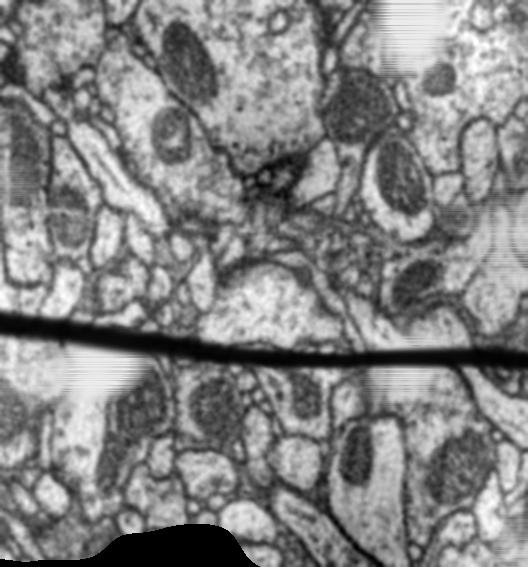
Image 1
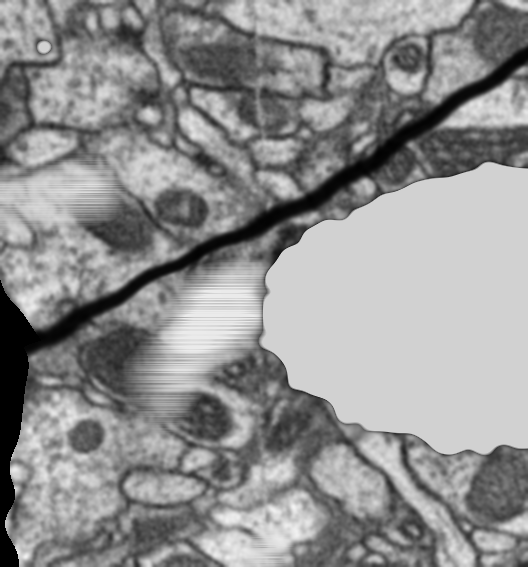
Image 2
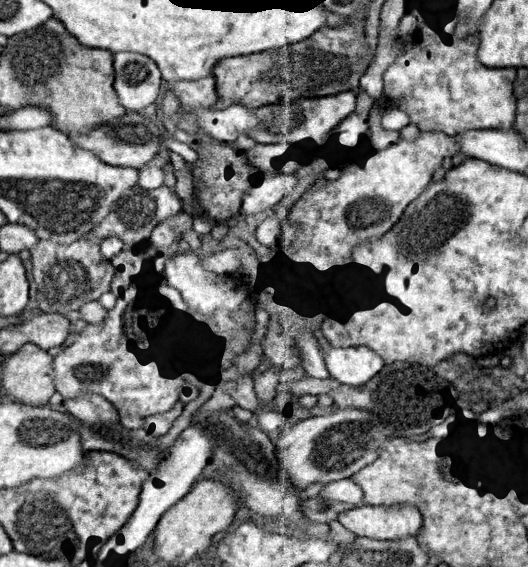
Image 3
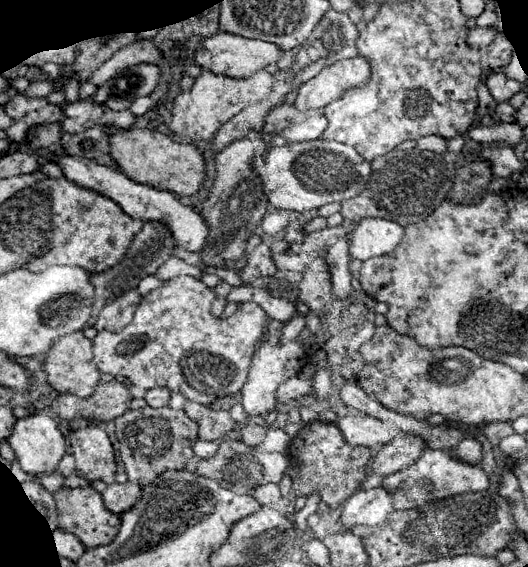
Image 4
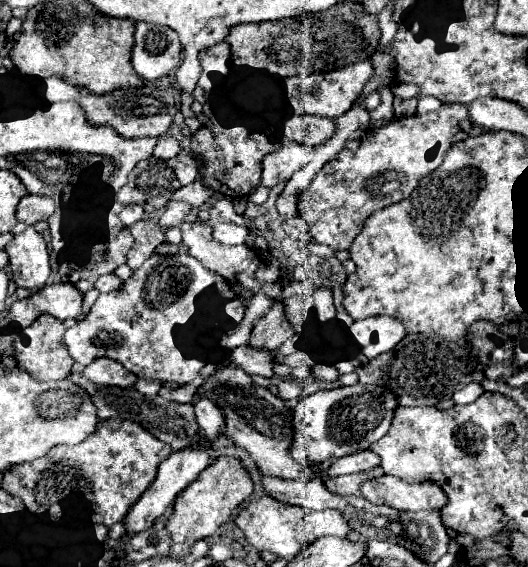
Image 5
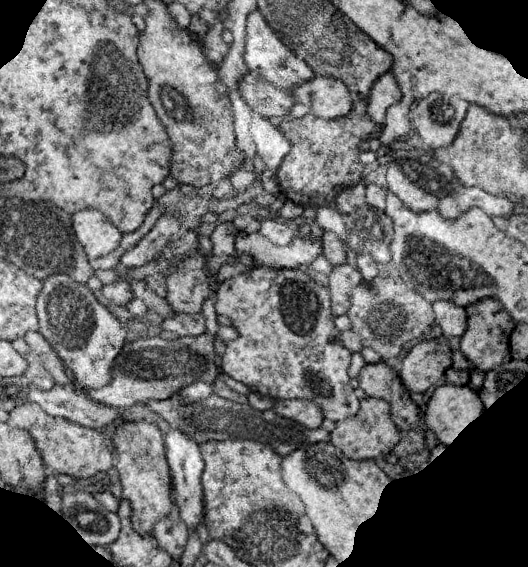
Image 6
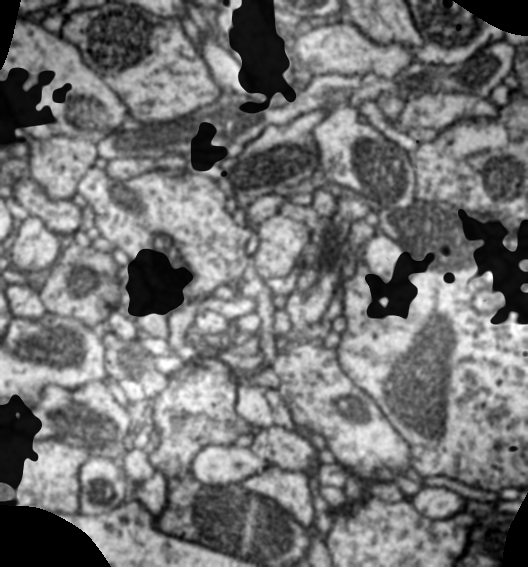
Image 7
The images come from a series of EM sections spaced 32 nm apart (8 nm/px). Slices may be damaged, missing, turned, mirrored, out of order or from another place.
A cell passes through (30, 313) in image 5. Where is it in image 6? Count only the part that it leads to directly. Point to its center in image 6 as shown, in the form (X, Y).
(377, 380)

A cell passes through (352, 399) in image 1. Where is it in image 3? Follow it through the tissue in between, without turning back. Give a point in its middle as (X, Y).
(93, 410)

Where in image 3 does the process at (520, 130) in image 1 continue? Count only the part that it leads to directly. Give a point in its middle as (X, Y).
(402, 561)

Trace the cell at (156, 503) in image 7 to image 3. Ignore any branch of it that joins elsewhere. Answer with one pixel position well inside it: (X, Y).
(191, 94)

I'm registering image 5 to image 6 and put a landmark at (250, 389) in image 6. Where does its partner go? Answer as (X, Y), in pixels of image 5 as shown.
(161, 379)

